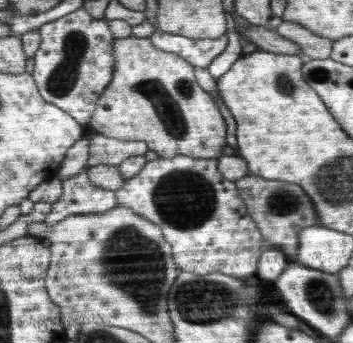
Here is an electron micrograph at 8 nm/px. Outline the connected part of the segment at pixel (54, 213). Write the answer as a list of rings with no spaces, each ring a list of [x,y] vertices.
[[[88,168],[62,181],[62,194],[46,215],[46,225],[56,225],[72,215],[106,212],[118,204],[116,191],[92,184]]]

